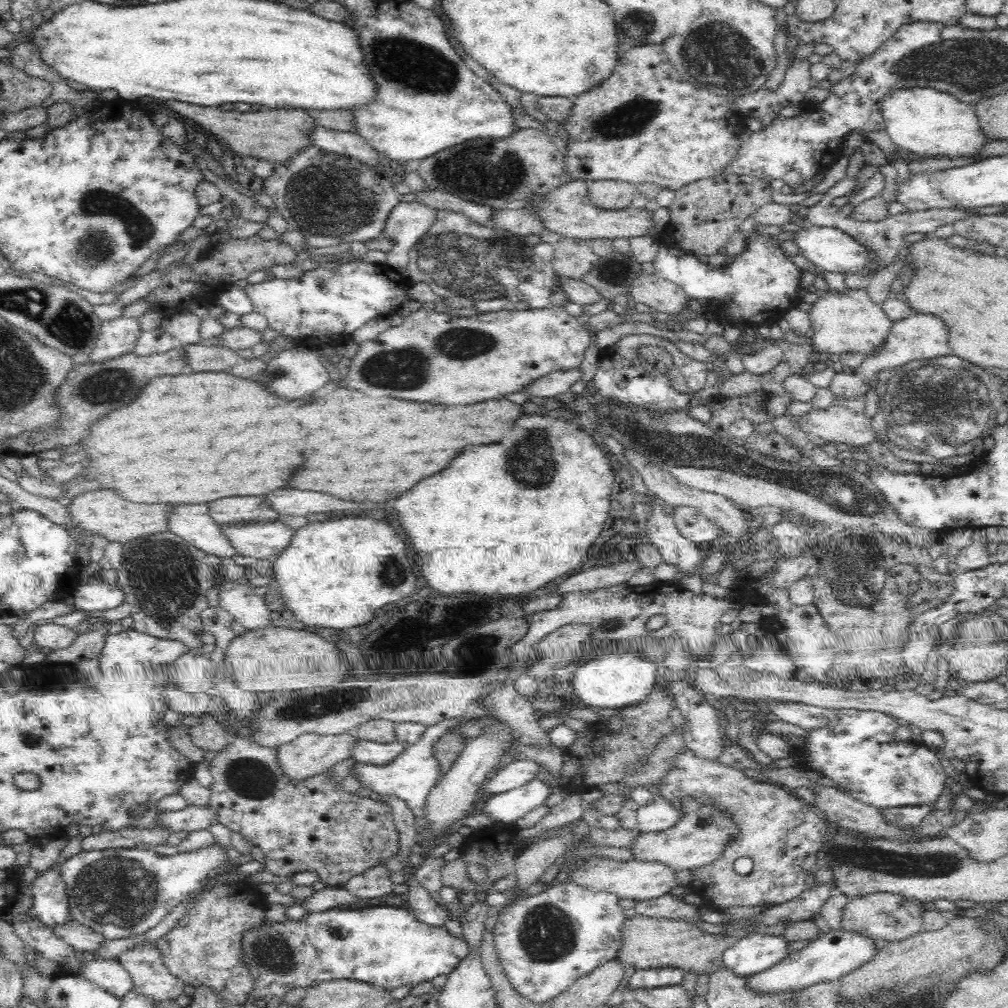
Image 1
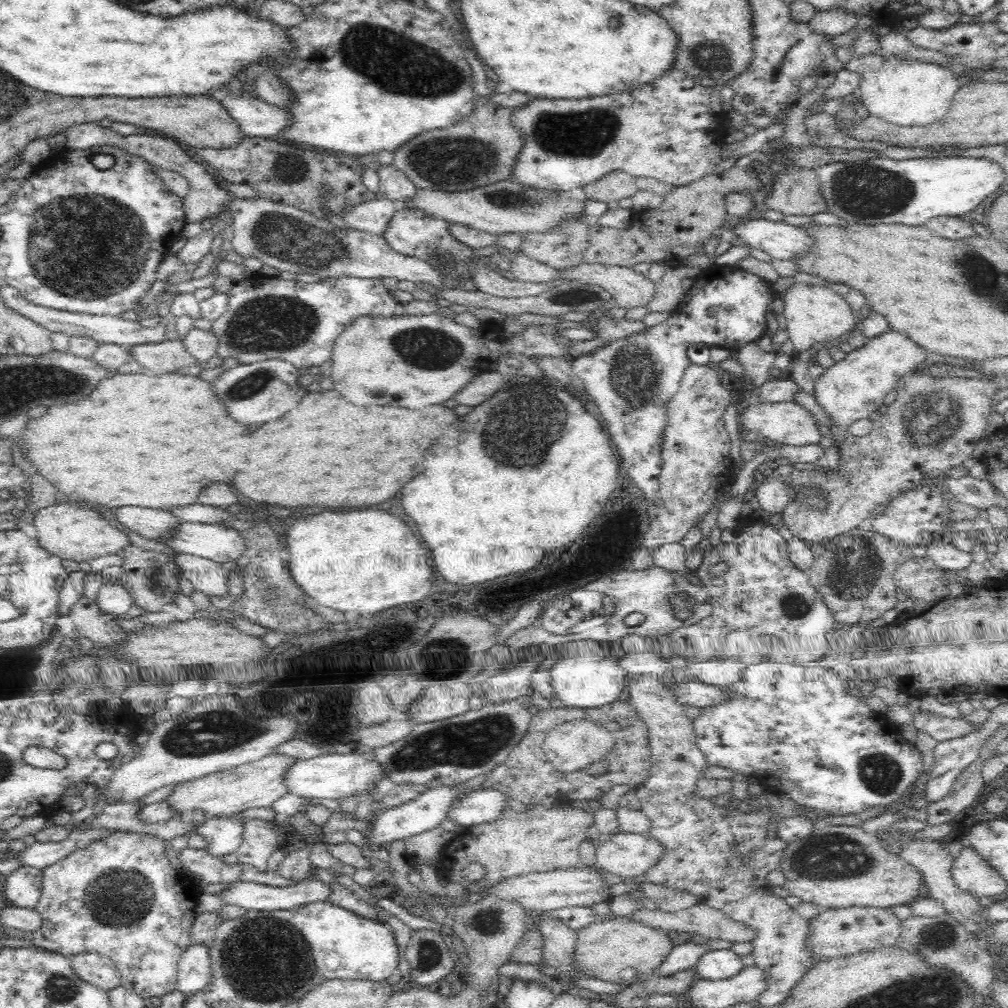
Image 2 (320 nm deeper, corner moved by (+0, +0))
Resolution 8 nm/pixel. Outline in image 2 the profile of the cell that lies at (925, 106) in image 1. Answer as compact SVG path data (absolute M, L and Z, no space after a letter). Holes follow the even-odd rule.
M878 51L859 56L854 73L860 77L858 92L869 114L900 126L926 126L940 120L961 85L956 74L945 66L907 58L884 58Z

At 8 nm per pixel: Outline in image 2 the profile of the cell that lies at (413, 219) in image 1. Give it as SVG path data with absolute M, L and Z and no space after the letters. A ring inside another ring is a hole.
M380 198L360 202L352 208L344 208L341 216L350 228L382 237L382 232L386 230L392 214L398 207L391 200Z

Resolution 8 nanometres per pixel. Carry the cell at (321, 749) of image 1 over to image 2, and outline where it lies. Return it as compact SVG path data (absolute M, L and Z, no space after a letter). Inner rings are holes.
M266 755L260 760L241 764L230 770L212 772L196 780L178 783L162 801L166 801L174 816L182 820L188 819L194 810L202 811L207 819L230 817L249 808L274 810L274 802L288 792L284 785L284 772L296 761L282 755Z

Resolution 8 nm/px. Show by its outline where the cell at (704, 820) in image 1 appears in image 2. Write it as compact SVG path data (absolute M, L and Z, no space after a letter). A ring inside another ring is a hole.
M619 832L596 847L596 868L626 878L642 879L662 857L662 846L646 833Z

